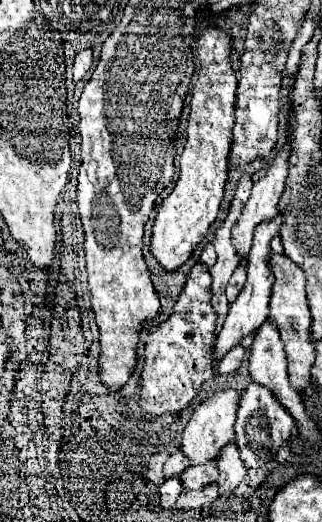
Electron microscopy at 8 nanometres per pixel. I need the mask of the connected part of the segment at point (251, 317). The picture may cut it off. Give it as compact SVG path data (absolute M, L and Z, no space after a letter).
M278 211L272 217L272 221L264 221L254 229L254 243L248 253L248 279L246 279L240 295L236 297L236 301L230 303L230 311L226 315L224 327L216 337L216 359L220 359L224 353L228 353L228 349L236 347L242 337L254 333L268 317L268 305L270 305L270 295L272 295L272 285L274 285L274 273L270 269L270 253L272 253L270 241L278 235L282 223L284 223L284 217Z

